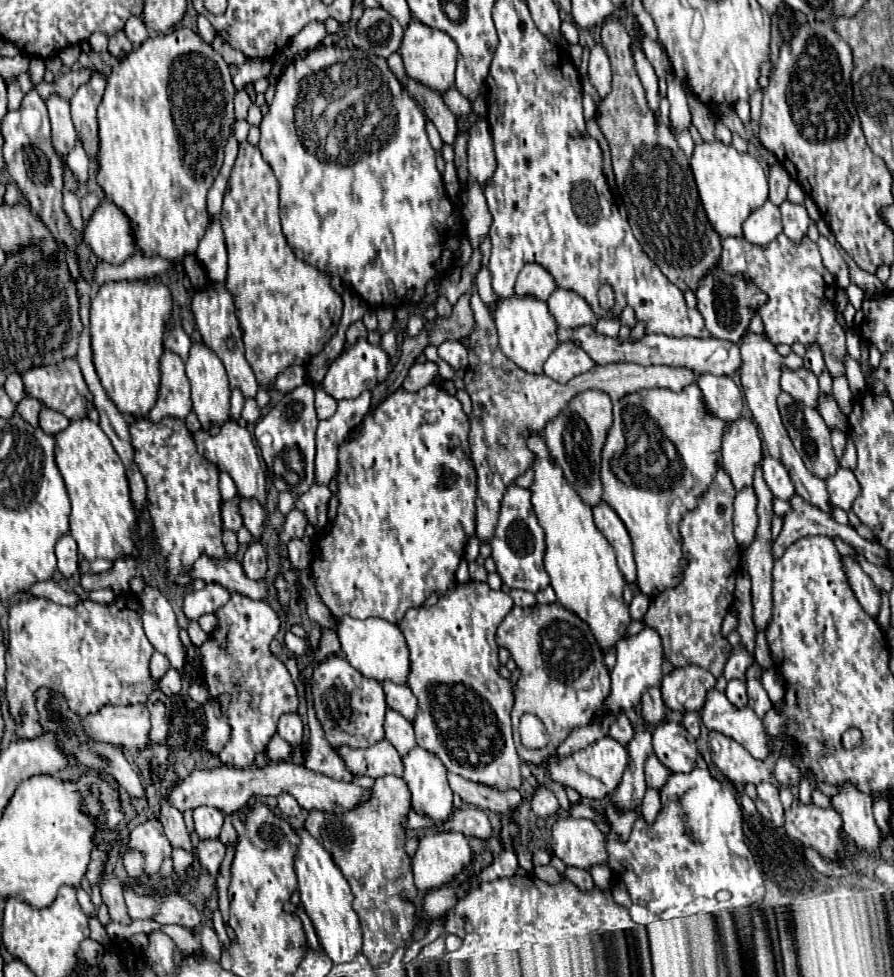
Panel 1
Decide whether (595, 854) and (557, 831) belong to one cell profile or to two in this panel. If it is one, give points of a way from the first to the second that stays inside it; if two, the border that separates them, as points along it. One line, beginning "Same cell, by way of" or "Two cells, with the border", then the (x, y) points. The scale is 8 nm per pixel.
Same cell, by way of (594, 852)

